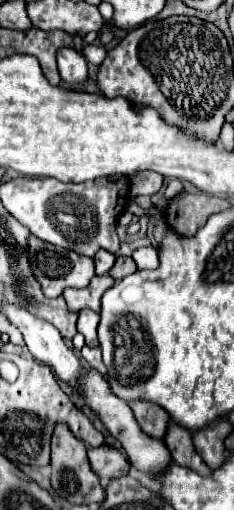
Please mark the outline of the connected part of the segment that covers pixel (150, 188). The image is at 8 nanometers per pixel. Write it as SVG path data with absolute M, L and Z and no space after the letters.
M141 172L137 176L131 176L131 194L153 196L161 190L161 184L163 184L163 176L159 176L157 172Z

